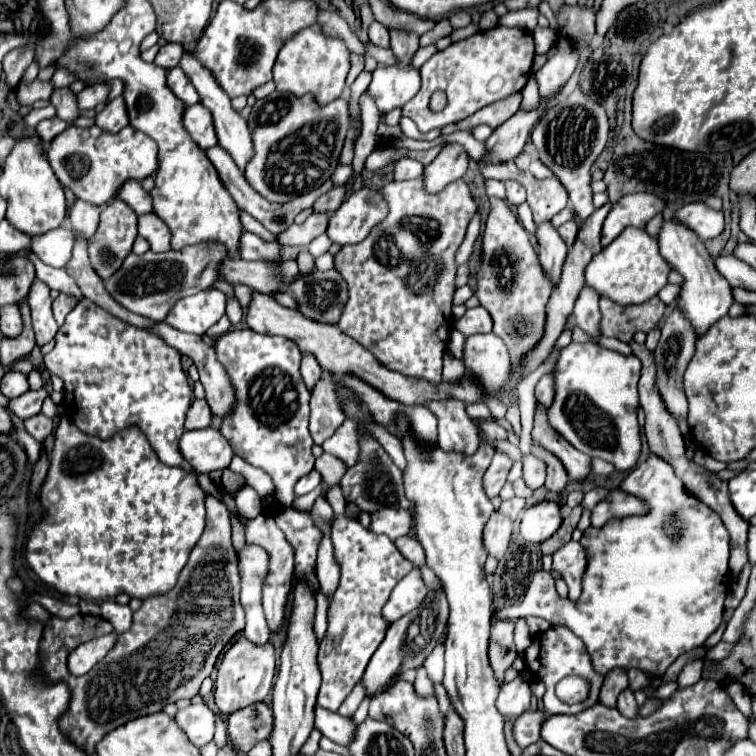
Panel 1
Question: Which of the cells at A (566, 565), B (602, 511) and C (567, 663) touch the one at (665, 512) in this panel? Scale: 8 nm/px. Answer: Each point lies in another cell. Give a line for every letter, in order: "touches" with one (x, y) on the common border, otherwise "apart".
A: touches (584, 572)
B: touches (631, 515)
C: touches (583, 644)

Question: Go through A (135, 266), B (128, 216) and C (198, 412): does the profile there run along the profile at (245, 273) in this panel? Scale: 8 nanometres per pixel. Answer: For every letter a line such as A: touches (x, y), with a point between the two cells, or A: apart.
A: touches (221, 265)
B: apart
C: apart

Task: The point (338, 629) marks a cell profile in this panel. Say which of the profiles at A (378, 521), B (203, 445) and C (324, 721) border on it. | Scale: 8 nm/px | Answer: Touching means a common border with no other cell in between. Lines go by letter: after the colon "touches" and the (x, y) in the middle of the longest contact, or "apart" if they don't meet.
A: touches (381, 534)
B: apart
C: touches (327, 709)

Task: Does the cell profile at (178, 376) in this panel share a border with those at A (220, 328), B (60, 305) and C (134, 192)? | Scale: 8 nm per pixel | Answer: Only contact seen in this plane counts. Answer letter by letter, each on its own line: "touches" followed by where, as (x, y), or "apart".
A: apart
B: touches (68, 314)
C: apart

